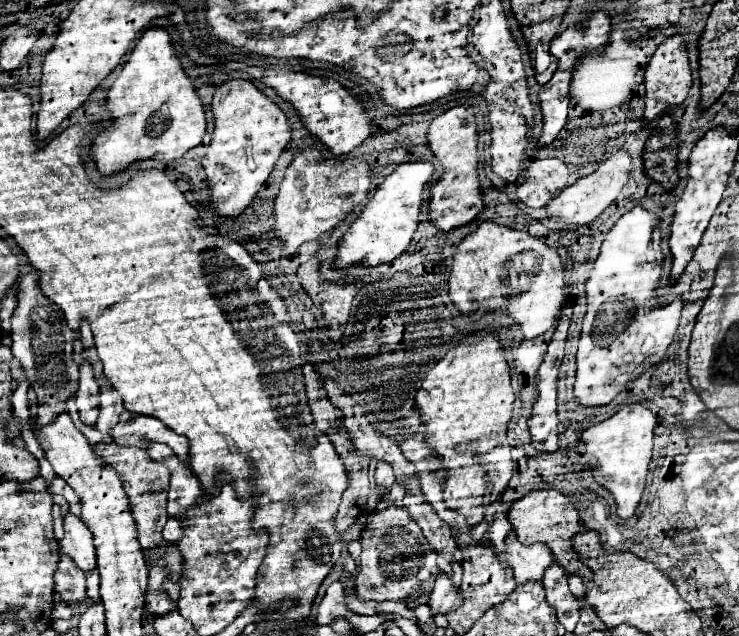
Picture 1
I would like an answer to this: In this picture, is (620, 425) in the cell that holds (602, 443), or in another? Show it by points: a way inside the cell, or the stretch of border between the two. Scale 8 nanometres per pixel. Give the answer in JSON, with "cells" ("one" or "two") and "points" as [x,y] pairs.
{"cells":"one","points":[[609,432]]}

